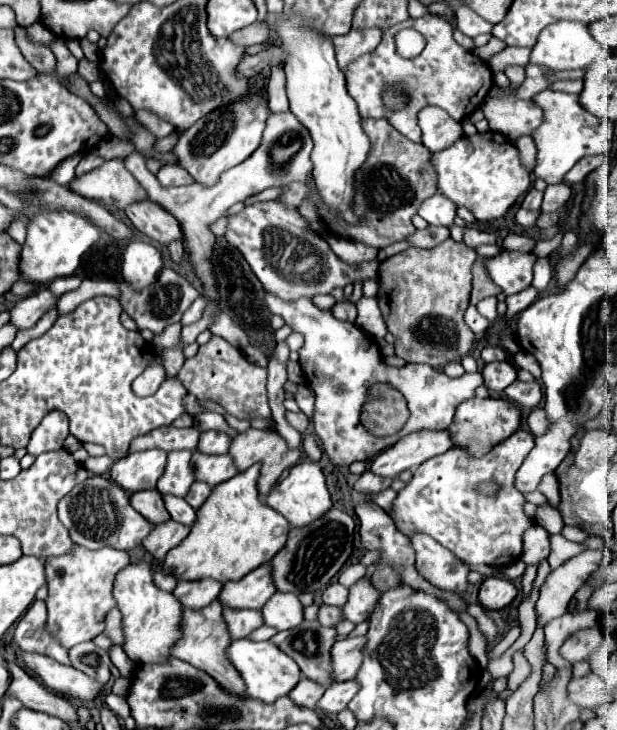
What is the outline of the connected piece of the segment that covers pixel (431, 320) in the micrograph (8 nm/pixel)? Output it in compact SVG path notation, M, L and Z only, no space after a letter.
M453 239L443 241L433 249L405 249L379 265L379 293L377 301L389 331L395 335L395 355L407 363L425 363L435 369L459 361L473 347L473 331L465 325L463 315L469 307L469 295L473 287L471 265L479 255L465 243L455 243Z

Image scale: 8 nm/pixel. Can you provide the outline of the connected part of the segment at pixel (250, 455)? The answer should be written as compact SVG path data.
M247 429L245 433L239 433L229 451L241 471L249 469L253 463L263 463L259 477L263 497L269 495L281 473L295 467L303 457L301 449L291 449L277 431L267 429Z

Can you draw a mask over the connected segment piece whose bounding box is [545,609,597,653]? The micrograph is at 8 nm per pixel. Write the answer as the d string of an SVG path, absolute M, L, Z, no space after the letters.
M587 609L583 613L563 613L561 617L549 621L545 625L545 641L549 643L547 653L557 653L559 645L573 633L579 629L587 629L587 627L595 627L597 625L597 611L595 609Z

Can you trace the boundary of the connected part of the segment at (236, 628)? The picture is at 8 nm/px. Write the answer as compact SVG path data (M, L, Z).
M223 609L223 619L227 623L227 629L231 633L231 639L243 639L245 633L251 633L257 629L257 625L263 625L261 611L257 609Z

